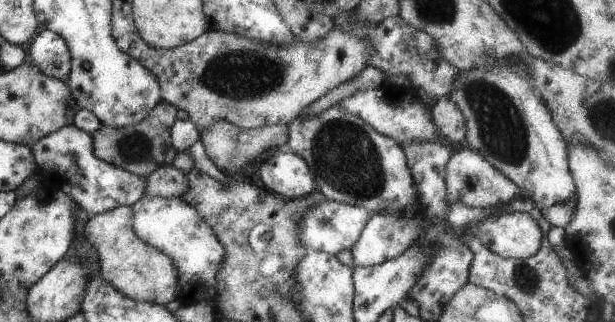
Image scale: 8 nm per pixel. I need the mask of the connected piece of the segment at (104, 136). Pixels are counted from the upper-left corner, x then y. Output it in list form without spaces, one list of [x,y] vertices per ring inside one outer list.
[[[161,100],[139,123],[123,128],[101,126],[91,134],[91,152],[96,159],[123,168],[128,173],[148,176],[157,168],[171,164],[177,155],[169,135],[176,112],[172,105]]]

